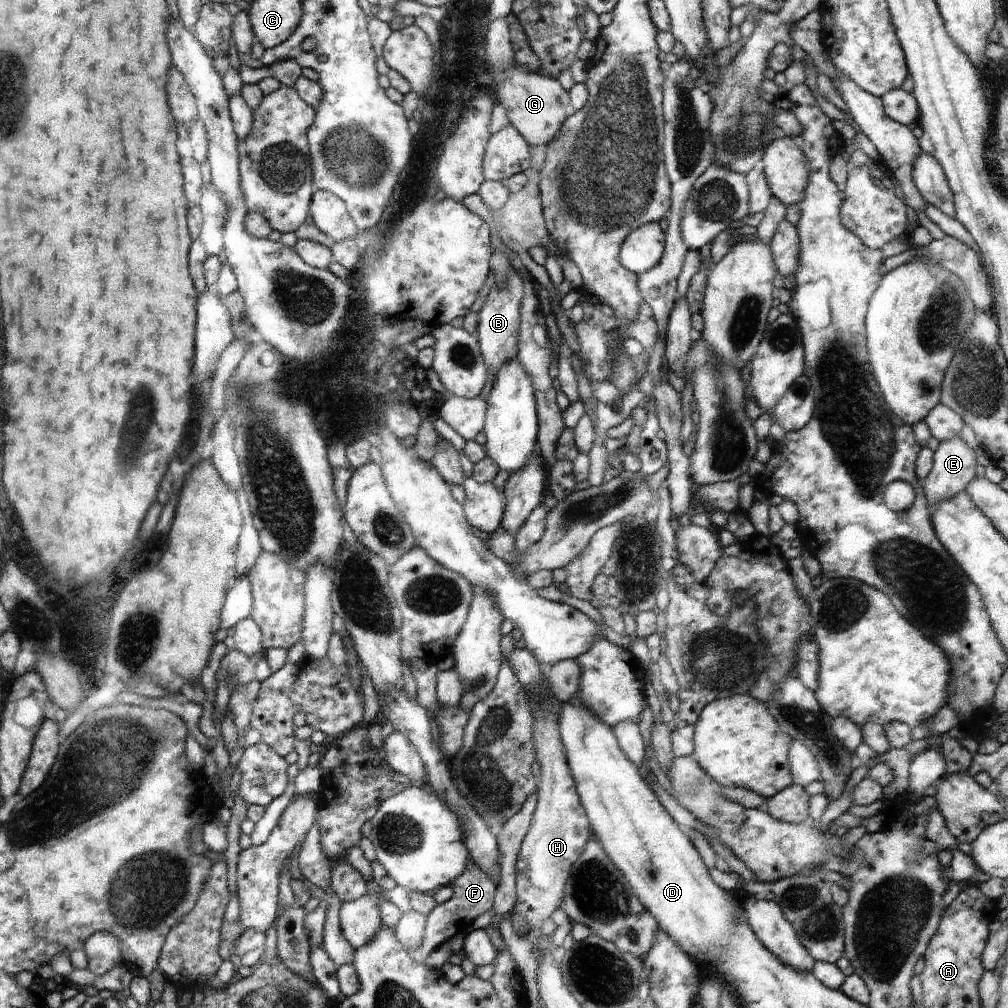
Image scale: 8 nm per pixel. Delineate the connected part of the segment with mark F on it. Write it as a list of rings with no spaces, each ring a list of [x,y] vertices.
[[[472,862],[466,866],[462,876],[458,876],[451,884],[454,888],[454,894],[448,902],[439,904],[430,911],[426,917],[426,926],[424,938],[420,948],[412,952],[414,960],[424,964],[426,958],[430,956],[441,944],[448,942],[454,935],[463,933],[467,926],[472,924],[478,916],[491,911],[496,903],[497,884],[482,870],[476,863]]]

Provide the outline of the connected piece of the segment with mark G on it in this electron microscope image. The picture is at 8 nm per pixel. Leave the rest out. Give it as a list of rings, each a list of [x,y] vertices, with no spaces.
[[[523,68],[506,70],[506,82],[498,84],[498,100],[507,112],[511,125],[517,128],[532,146],[550,144],[570,114],[569,91],[565,91],[557,78],[531,73]]]

